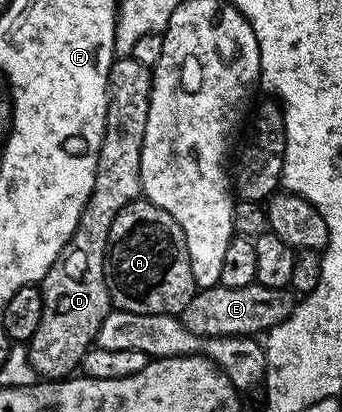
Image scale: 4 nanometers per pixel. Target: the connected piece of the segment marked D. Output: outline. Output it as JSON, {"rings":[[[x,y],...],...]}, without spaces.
{"rings":[[[132,56],[115,59],[110,68],[110,91],[106,94],[106,126],[102,136],[102,146],[96,163],[96,179],[88,195],[88,203],[76,223],[76,231],[68,243],[58,253],[58,258],[42,276],[40,288],[44,315],[40,315],[40,327],[28,343],[29,361],[37,376],[42,379],[65,379],[81,366],[82,356],[95,344],[100,323],[112,311],[110,292],[106,286],[106,244],[108,231],[112,231],[112,219],[128,203],[139,200],[142,193],[140,179],[140,155],[144,147],[144,127],[148,127],[148,107],[150,106],[151,66],[140,63]]]}

